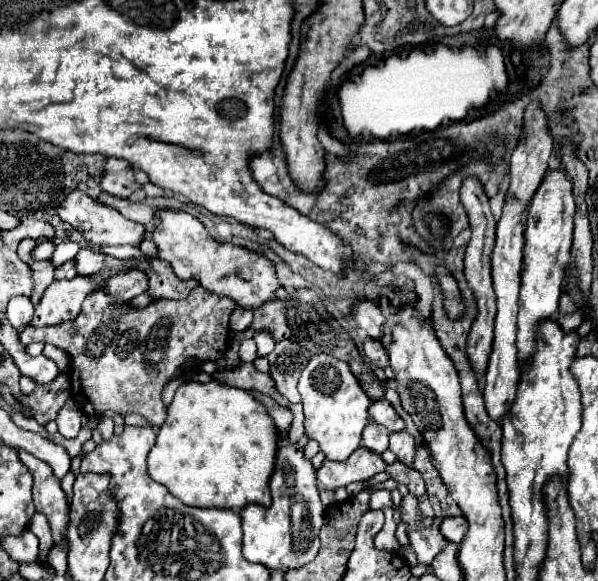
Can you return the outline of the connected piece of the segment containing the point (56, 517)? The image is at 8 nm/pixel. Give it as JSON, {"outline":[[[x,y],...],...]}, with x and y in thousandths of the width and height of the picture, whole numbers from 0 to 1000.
{"outline":[[[27,773],[27,780],[30,780],[33,793],[57,818],[54,859],[57,859],[60,880],[77,883],[87,917],[90,917],[90,935],[97,938],[104,931],[104,917],[114,910],[114,866],[110,866],[110,852],[100,838],[100,828],[84,811],[84,800],[70,797],[67,790],[54,787],[50,780],[43,780],[37,773]]]}

